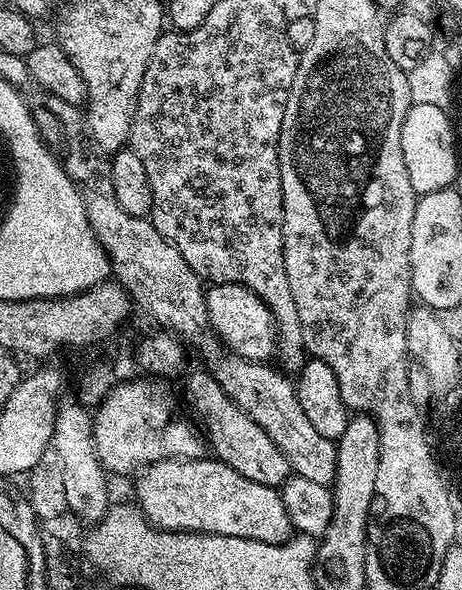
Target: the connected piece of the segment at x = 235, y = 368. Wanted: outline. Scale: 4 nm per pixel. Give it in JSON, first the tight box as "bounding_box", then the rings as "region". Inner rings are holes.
{"bounding_box":[25,86,338,487],"region":[[[35,86],[33,90],[34,95],[27,94],[25,101],[36,121],[36,129],[58,156],[68,177],[77,183],[92,233],[96,233],[96,241],[100,241],[110,259],[110,269],[118,286],[124,288],[131,300],[137,306],[139,303],[156,322],[163,323],[167,332],[177,336],[187,348],[195,347],[206,358],[205,370],[218,382],[220,389],[224,389],[227,397],[244,409],[244,413],[248,413],[248,417],[252,417],[252,421],[256,421],[256,425],[260,425],[272,441],[276,441],[280,451],[288,457],[293,474],[330,487],[336,477],[338,449],[335,440],[322,436],[308,422],[304,409],[300,409],[295,384],[291,380],[289,383],[277,366],[269,367],[269,362],[240,359],[228,354],[208,322],[207,288],[203,279],[154,228],[149,218],[141,219],[132,217],[132,213],[124,213],[120,201],[116,201],[110,159],[88,137],[83,108],[60,101],[60,97],[48,94],[43,87]]]}

